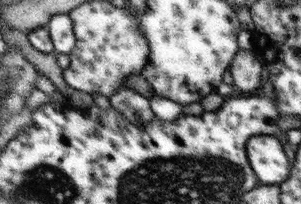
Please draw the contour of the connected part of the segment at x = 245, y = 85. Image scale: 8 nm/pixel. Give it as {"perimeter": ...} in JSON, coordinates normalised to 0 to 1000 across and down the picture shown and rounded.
{"perimeter":[[[837,245],[787,250],[761,328],[771,417],[794,461],[817,461],[860,417],[867,309]]]}

